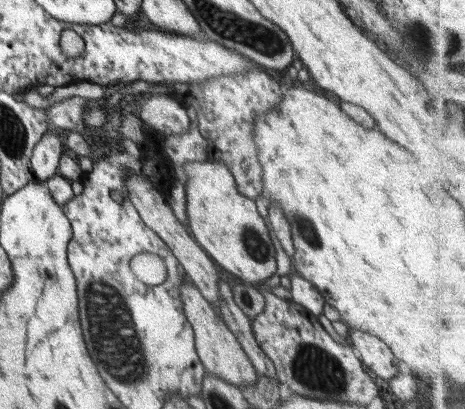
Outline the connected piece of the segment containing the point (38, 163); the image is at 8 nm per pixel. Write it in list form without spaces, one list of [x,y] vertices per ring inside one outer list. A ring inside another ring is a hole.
[[[44,135],[36,144],[30,158],[30,167],[36,179],[46,181],[55,176],[62,157],[62,143],[56,135]]]

